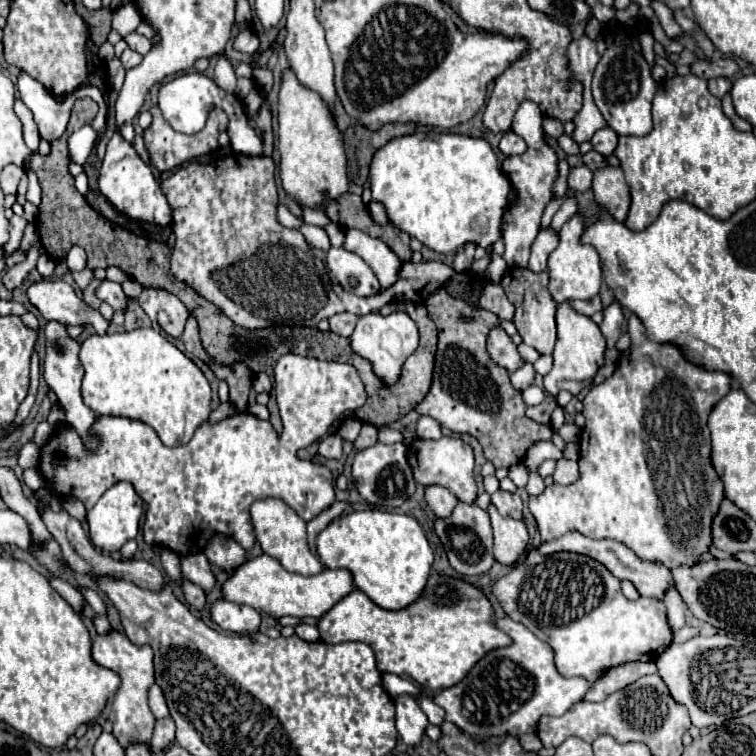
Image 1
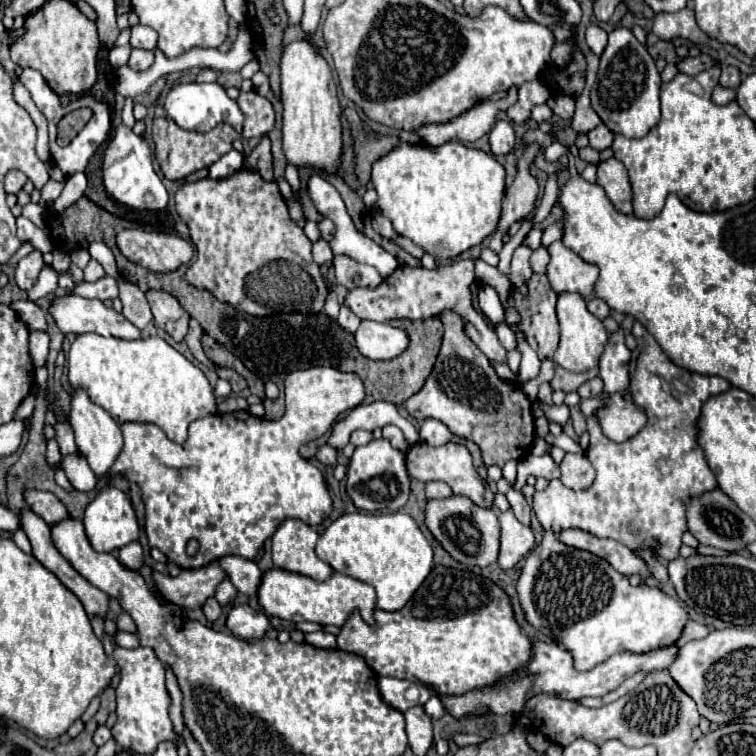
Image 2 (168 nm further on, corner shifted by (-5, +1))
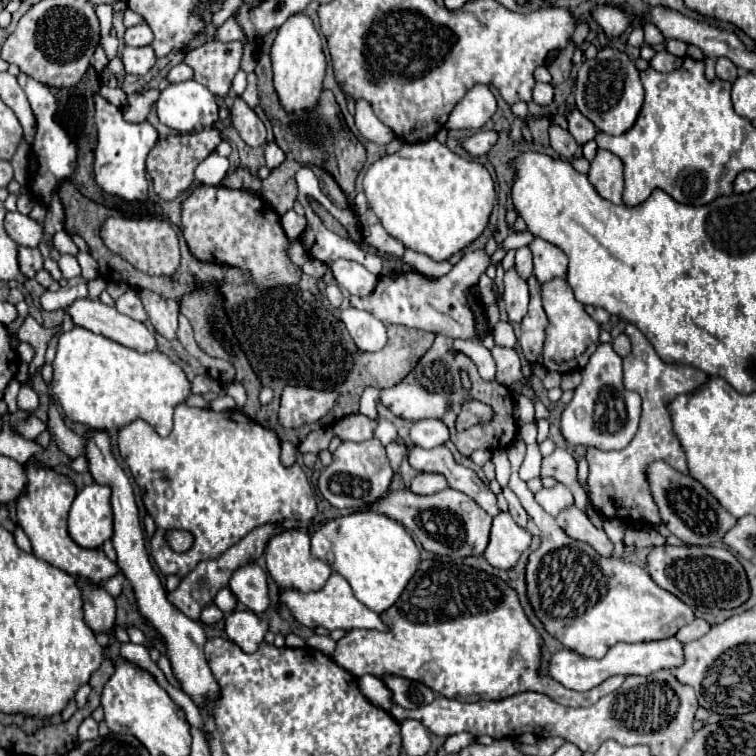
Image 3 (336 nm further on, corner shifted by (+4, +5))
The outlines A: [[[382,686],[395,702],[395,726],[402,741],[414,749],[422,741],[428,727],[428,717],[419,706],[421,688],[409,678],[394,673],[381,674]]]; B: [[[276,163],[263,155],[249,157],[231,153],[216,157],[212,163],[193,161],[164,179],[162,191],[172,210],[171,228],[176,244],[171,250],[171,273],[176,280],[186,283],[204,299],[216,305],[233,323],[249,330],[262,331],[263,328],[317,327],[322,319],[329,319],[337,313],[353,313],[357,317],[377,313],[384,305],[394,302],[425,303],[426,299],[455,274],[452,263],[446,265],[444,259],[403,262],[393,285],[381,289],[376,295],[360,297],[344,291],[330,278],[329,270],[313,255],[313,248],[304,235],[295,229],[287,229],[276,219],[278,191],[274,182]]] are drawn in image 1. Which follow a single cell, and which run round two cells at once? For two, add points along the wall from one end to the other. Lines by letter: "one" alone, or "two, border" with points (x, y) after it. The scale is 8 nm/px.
A: two, border (418, 700), (411, 695), (401, 694), (394, 701)
B: one

